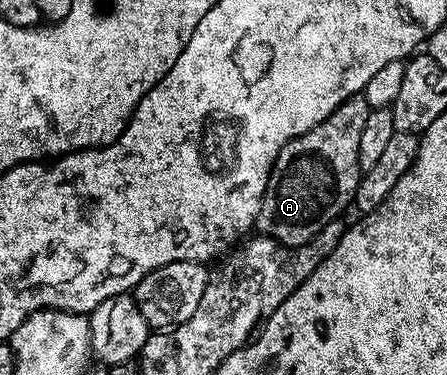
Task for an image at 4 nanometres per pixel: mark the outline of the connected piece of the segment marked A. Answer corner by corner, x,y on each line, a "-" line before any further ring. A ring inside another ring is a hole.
365,96
349,97
328,119
312,131
292,139
274,160
268,187
258,208
256,229
261,236
271,237
282,245
304,245
330,221
343,216
346,205
354,200
360,170
360,135
371,108

